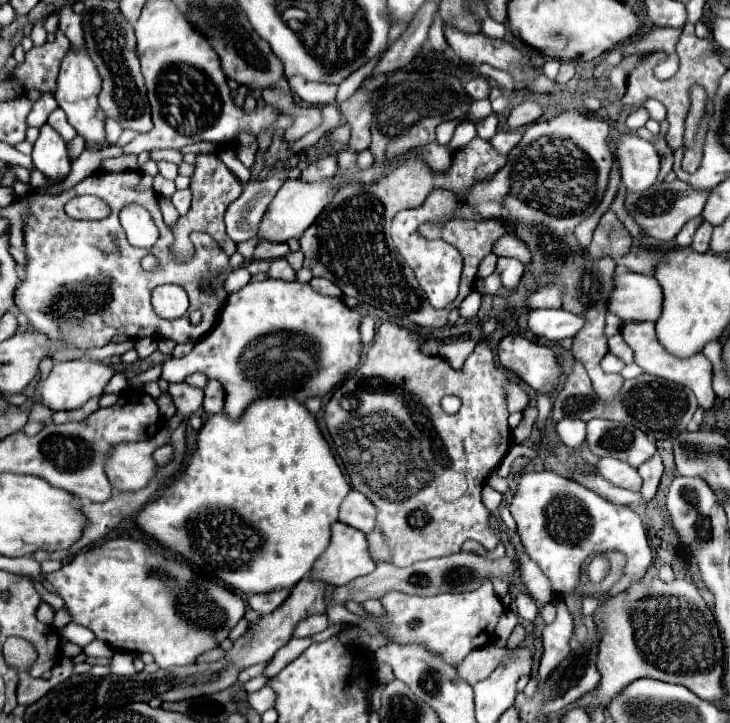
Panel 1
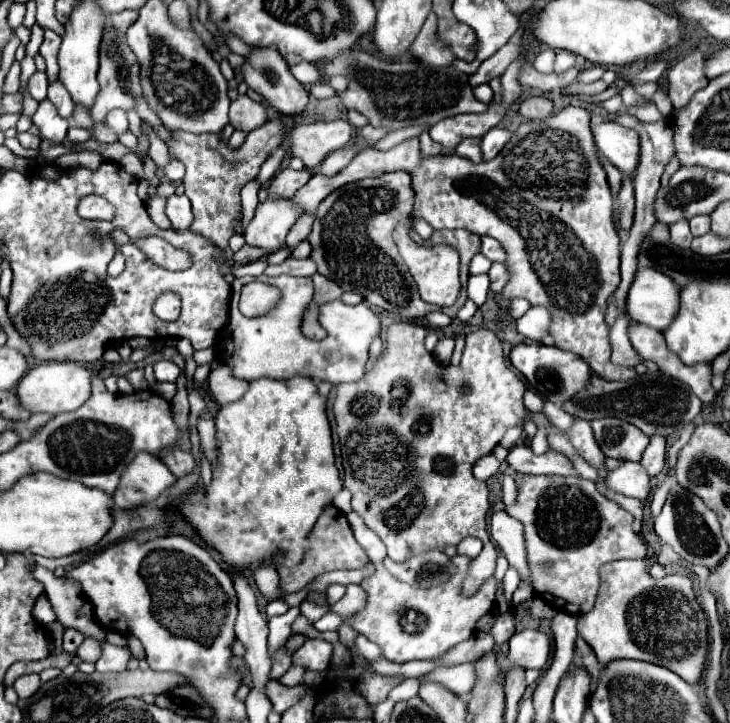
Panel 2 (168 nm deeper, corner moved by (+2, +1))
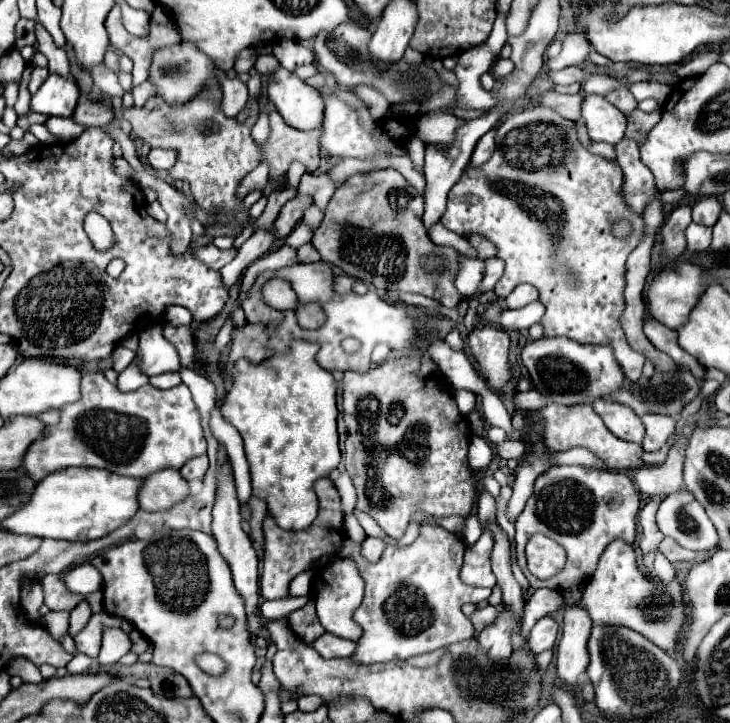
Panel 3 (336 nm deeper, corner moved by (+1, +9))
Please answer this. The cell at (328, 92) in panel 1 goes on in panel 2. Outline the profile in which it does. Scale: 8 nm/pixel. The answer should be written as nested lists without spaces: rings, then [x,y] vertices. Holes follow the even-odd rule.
[[[299,63],[299,65],[293,65],[293,67],[291,67],[291,73],[293,73],[295,79],[297,79],[301,85],[305,85],[305,87],[323,81],[323,73],[321,73],[319,67],[313,65],[313,63]]]

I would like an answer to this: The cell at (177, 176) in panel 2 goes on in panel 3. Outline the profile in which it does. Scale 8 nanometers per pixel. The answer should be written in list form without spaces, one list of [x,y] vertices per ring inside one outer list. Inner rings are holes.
[[[150,149],[146,155],[146,163],[158,171],[168,171],[170,165],[174,165],[176,157],[174,151],[164,151],[164,149]]]

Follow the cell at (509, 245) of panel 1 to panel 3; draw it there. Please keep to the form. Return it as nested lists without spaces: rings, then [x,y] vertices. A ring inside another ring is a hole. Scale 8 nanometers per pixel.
[[[470,235],[468,241],[476,249],[476,253],[478,253],[480,259],[490,259],[490,257],[496,255],[496,247],[486,237],[482,237],[482,235]]]

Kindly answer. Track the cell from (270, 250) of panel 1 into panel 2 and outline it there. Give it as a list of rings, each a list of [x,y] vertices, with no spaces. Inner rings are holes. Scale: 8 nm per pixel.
[[[243,245],[235,255],[233,255],[233,261],[243,265],[243,263],[251,263],[251,261],[257,261],[257,259],[263,259],[267,255],[265,249],[257,249],[257,247],[249,247],[249,245]]]

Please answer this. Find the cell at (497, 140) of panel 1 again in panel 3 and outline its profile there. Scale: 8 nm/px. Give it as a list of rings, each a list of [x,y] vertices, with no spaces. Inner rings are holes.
[[[492,129],[492,131],[488,131],[488,133],[478,141],[478,145],[476,145],[474,153],[472,153],[472,161],[470,161],[472,167],[478,167],[478,169],[480,169],[480,167],[492,157],[492,153],[494,153],[494,149],[496,149],[494,135],[496,135],[496,131]]]

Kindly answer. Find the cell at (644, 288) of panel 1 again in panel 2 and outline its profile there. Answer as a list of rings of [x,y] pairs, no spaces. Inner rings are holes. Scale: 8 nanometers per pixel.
[[[639,269],[627,293],[627,315],[653,329],[663,331],[679,309],[679,287],[655,269]]]

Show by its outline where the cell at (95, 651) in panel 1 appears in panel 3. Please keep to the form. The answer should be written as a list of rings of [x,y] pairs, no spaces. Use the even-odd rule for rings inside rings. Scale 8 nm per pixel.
[[[100,611],[94,613],[88,625],[74,635],[76,649],[88,657],[98,657],[100,643],[102,643],[102,631],[106,627],[120,627],[120,617],[110,617],[110,613]]]

